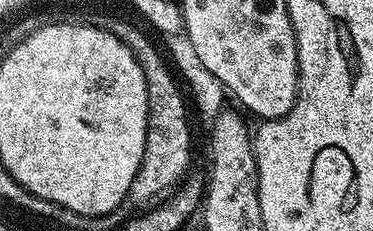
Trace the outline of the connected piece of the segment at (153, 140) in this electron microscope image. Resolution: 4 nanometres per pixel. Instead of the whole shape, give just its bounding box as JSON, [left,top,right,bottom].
[106,17,193,215]

